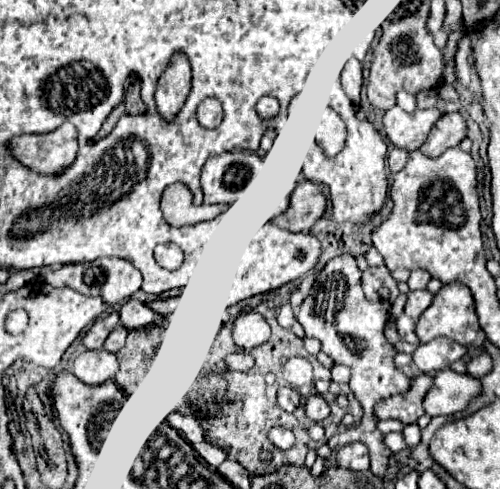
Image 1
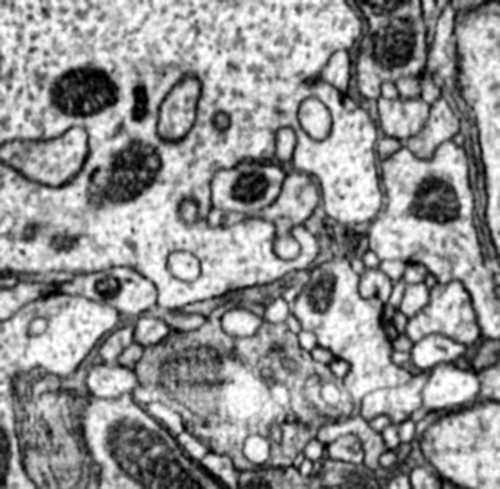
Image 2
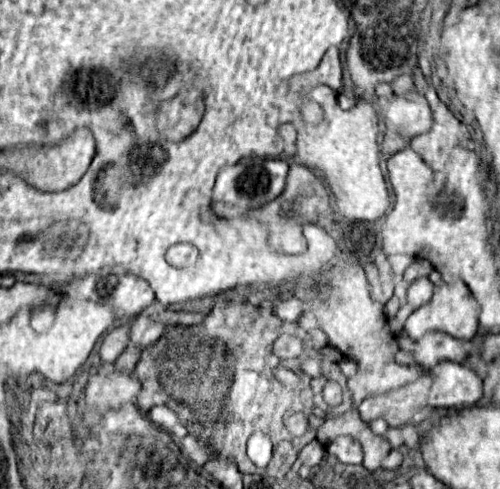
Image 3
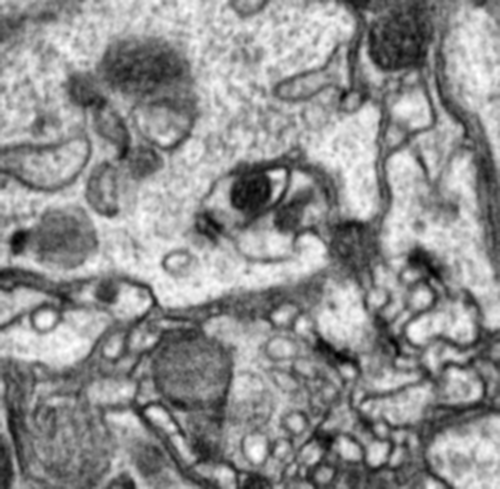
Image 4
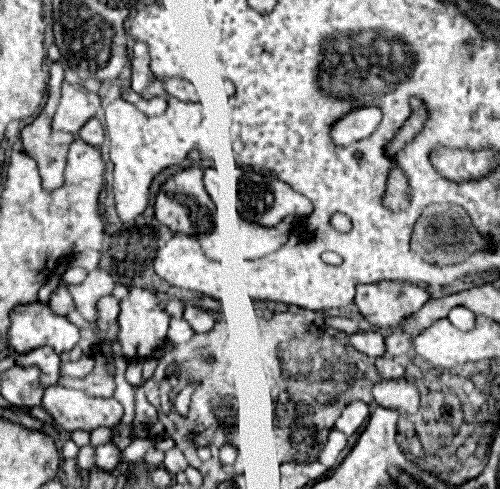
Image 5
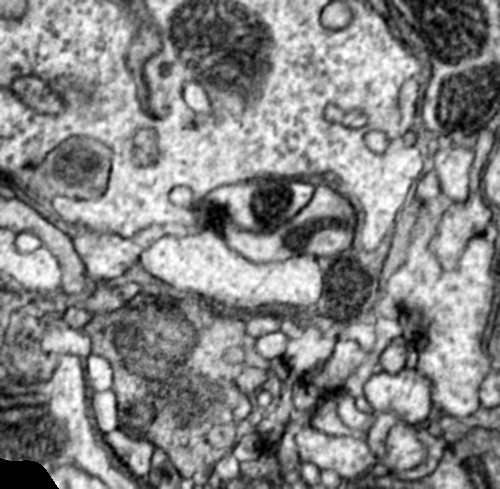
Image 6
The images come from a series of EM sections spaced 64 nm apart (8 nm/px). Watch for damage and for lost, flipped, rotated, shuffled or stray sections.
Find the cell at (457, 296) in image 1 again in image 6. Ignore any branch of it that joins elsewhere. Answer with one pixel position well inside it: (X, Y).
(407, 395)

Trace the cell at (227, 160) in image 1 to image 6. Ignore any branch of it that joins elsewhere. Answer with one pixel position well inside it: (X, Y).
(263, 208)

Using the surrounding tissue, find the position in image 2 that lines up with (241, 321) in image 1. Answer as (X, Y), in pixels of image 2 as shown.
(226, 311)

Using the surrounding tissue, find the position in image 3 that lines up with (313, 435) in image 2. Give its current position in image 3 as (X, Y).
(313, 436)

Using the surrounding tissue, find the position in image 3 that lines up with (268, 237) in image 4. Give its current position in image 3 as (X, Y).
(273, 230)

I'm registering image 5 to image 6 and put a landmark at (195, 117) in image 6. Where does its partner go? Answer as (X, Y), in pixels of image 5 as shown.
(356, 144)

